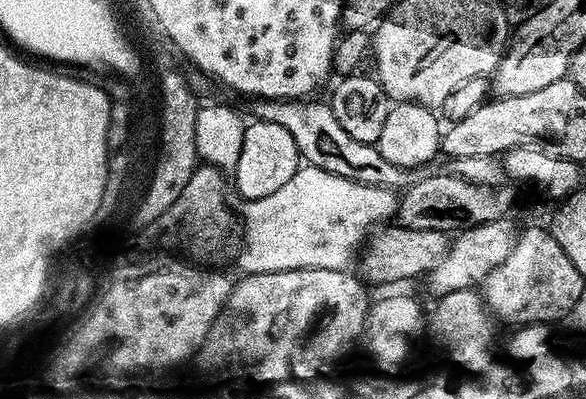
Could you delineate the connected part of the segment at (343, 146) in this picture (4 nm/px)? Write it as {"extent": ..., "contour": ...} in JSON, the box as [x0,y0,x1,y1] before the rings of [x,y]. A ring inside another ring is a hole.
{"extent":[255,98,426,192],"contour":[[[258,98],[255,99],[255,117],[262,122],[282,124],[294,136],[294,144],[298,148],[301,159],[307,165],[316,166],[326,172],[336,173],[340,177],[364,185],[384,186],[395,192],[404,192],[418,184],[426,175],[425,167],[404,168],[390,164],[379,152],[376,144],[354,140],[342,124],[334,116],[331,105],[327,101],[293,100],[290,98]]]}

